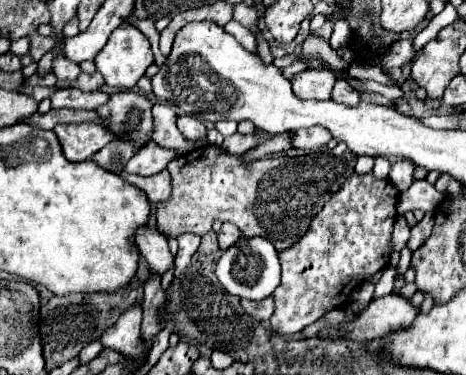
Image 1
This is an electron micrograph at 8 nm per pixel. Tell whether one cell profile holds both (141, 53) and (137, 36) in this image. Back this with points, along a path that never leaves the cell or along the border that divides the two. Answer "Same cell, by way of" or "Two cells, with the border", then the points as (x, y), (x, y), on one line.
Same cell, by way of (137, 45)

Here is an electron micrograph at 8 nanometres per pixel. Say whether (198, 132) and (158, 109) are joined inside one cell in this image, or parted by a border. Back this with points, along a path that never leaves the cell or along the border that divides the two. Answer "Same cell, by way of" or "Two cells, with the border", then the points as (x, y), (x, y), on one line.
Two cells, with the border (178, 117), (176, 124), (179, 128), (179, 131), (185, 136), (185, 139), (188, 139), (190, 142), (194, 144)

